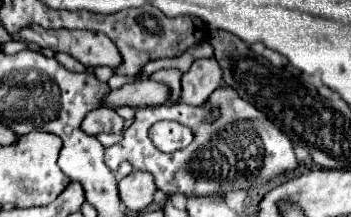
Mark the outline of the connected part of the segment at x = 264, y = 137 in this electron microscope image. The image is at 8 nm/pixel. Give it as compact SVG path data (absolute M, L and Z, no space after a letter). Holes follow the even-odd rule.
M224 85L224 87L216 89L210 97L210 105L218 105L218 109L222 109L222 117L218 121L214 121L214 125L198 125L198 117L202 117L202 113L184 113L184 103L168 103L162 107L140 107L136 111L134 123L122 133L122 139L104 149L104 163L112 171L116 171L122 161L130 161L136 171L152 173L158 189L164 191L166 195L174 195L174 193L186 195L186 193L190 193L190 189L194 189L194 193L222 193L224 195L234 189L250 189L258 181L268 181L272 175L282 175L286 171L296 169L298 161L294 157L290 137L286 137L286 133L282 133L260 109L256 109L252 103L244 101L232 87ZM166 119L186 123L190 129L194 129L194 143L182 151L176 151L174 155L166 155L166 153L152 149L148 131L156 121L166 121Z

